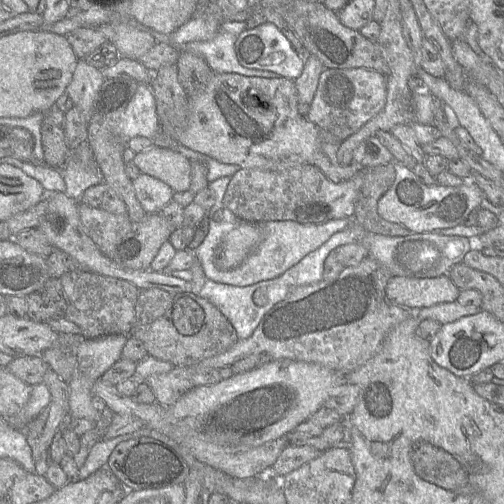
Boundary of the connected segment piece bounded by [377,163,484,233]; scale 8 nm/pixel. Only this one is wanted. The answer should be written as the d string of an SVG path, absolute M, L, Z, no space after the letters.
M394 163L395 180L389 190L379 199L377 211L385 220L406 227L411 233L434 232L452 228L480 207L484 197L481 189L473 182L465 180L460 186L426 185L409 165Z

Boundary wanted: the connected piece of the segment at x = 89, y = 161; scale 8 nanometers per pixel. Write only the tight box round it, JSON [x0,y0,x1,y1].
[60,141,104,201]

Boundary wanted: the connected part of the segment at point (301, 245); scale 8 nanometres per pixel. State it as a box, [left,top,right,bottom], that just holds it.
[194,176,352,287]

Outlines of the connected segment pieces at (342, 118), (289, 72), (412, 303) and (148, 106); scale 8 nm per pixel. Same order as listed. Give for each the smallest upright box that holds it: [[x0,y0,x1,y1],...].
[[306,68,386,140],[235,23,305,80],[386,274,459,311],[118,83,162,142]]

